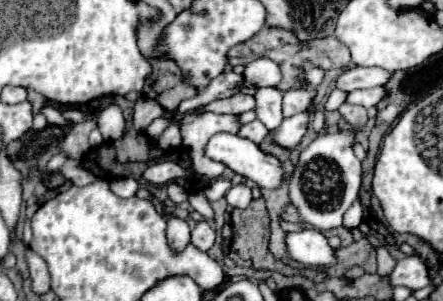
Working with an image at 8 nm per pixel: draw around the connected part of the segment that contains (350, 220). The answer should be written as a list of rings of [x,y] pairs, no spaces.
[[[355,201],[343,215],[343,227],[353,231],[353,229],[359,229],[361,221],[363,221],[363,207],[361,207],[361,201]]]

